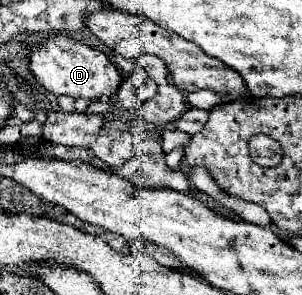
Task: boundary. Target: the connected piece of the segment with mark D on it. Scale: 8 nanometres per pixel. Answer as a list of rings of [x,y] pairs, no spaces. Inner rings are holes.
[[[57,35],[53,39],[47,39],[43,45],[31,47],[29,69],[35,81],[45,87],[45,91],[53,95],[69,95],[73,99],[83,97],[89,101],[97,101],[101,97],[111,97],[117,93],[123,81],[119,71],[109,63],[109,59],[101,51],[73,41],[67,35]]]

